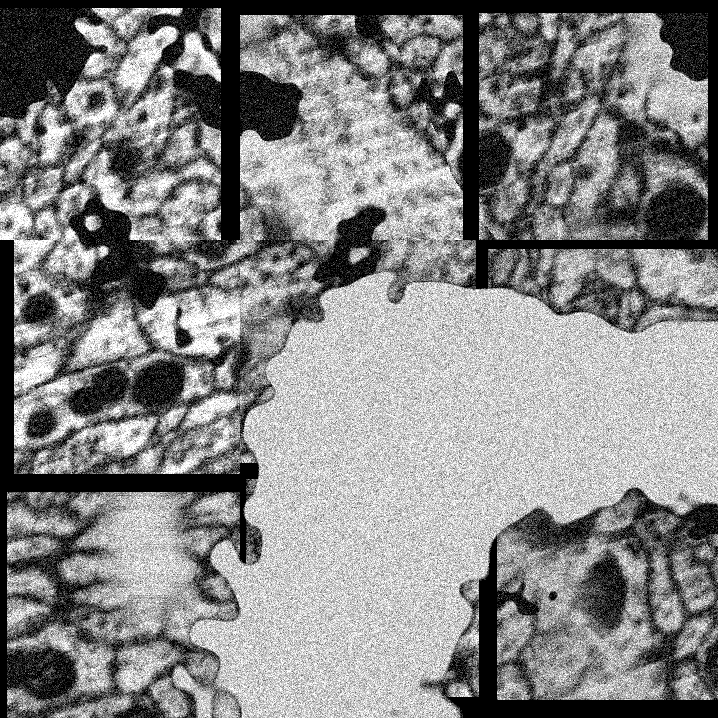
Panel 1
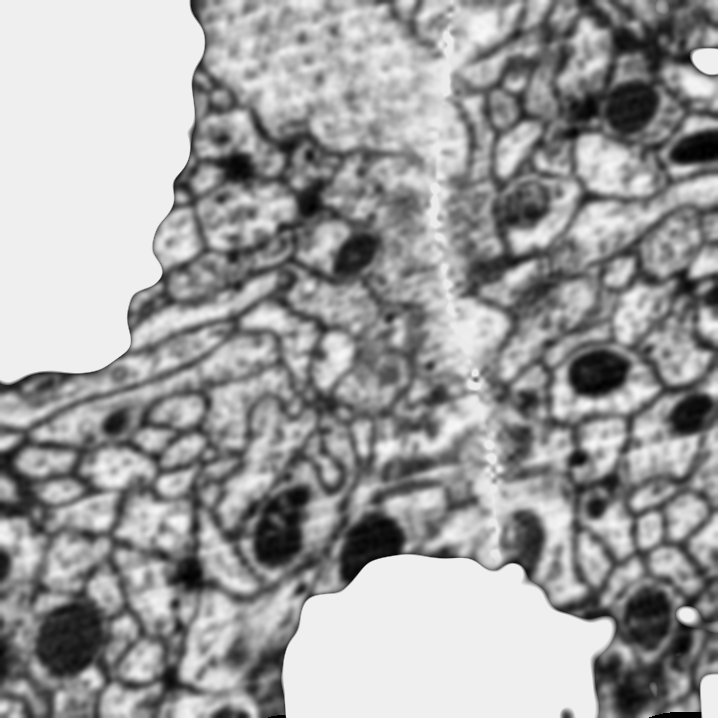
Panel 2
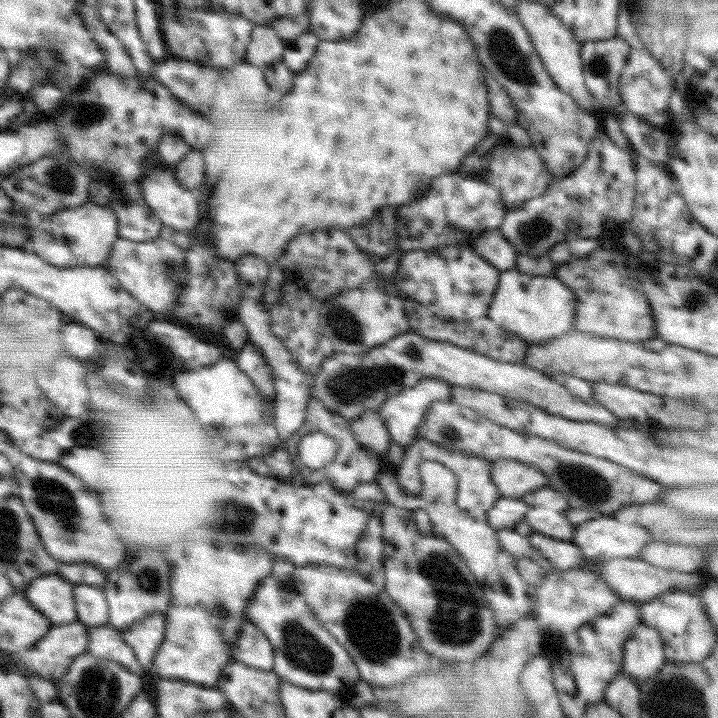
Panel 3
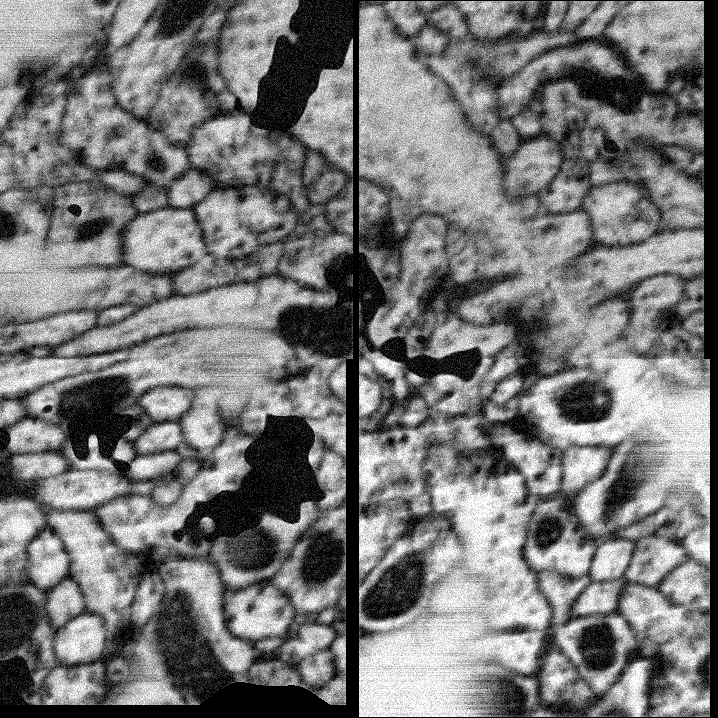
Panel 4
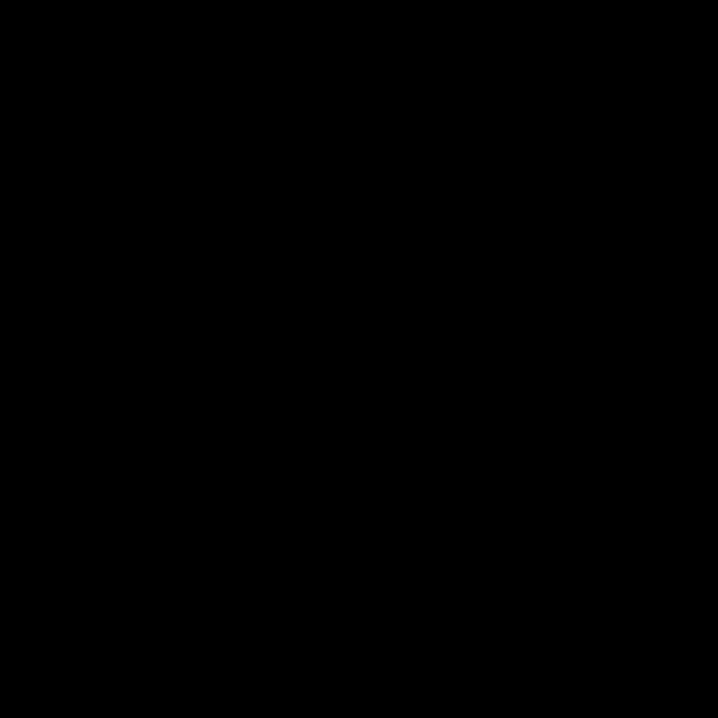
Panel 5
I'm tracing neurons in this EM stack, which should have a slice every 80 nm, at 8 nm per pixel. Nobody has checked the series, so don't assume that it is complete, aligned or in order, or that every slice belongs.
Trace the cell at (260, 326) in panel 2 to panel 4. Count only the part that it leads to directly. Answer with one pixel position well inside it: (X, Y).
(277, 354)

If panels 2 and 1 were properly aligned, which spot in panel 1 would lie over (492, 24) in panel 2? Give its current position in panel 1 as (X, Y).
(535, 139)

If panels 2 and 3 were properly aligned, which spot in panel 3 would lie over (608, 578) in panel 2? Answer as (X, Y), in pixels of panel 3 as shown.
(136, 653)

